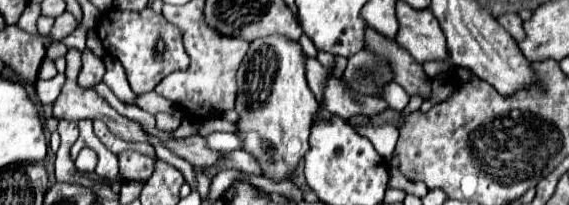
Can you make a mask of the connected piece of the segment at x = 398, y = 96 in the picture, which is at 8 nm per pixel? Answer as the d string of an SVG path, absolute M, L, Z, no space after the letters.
M390 82L388 86L386 86L386 94L384 94L384 100L390 104L390 108L392 110L404 110L406 108L406 104L408 104L408 100L410 100L410 96L404 92L404 88L402 86L398 86L396 82Z

